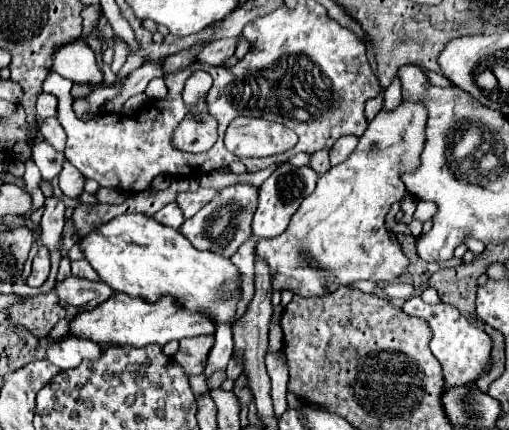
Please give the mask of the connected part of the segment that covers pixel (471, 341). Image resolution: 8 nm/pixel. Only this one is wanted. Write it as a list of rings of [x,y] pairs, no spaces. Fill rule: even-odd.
[[[412,296],[410,300],[404,302],[402,310],[410,316],[422,316],[424,320],[428,320],[428,326],[434,336],[430,340],[430,350],[442,364],[444,380],[450,382],[452,386],[458,386],[470,380],[478,380],[484,372],[484,366],[490,366],[490,352],[492,352],[490,336],[484,330],[470,326],[468,320],[452,304],[444,304],[444,302],[426,304],[420,296]]]

